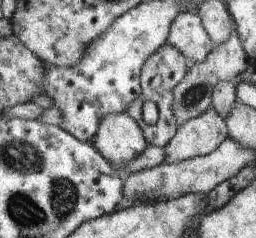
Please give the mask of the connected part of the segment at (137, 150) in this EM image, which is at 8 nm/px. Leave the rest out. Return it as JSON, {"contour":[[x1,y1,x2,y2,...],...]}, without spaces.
{"contour":[[127,112,105,116,92,144,113,167,125,167,149,146,143,130]]}

